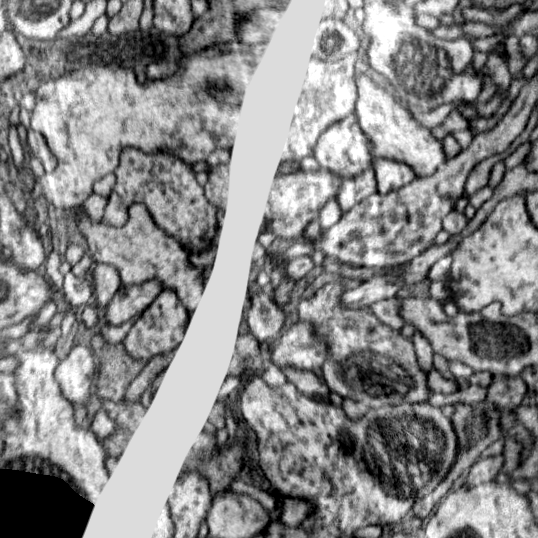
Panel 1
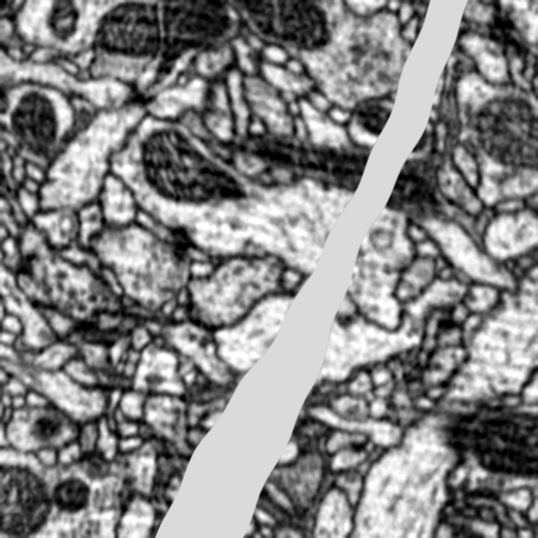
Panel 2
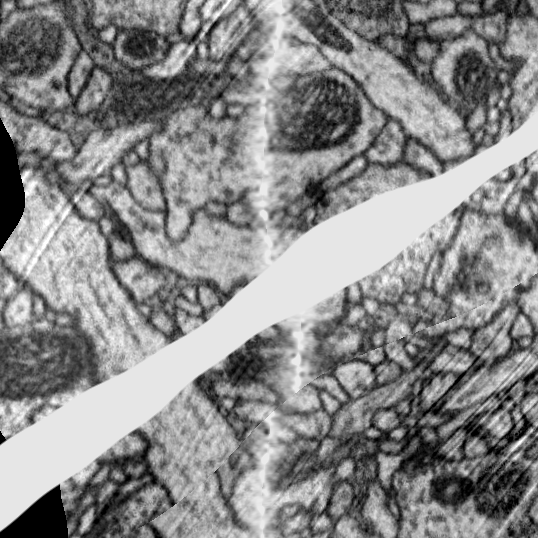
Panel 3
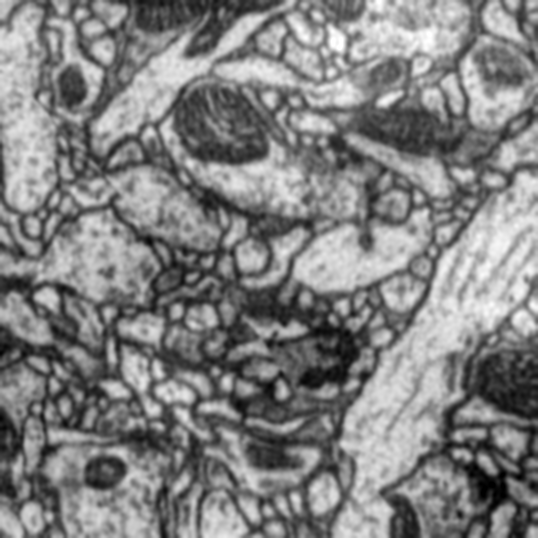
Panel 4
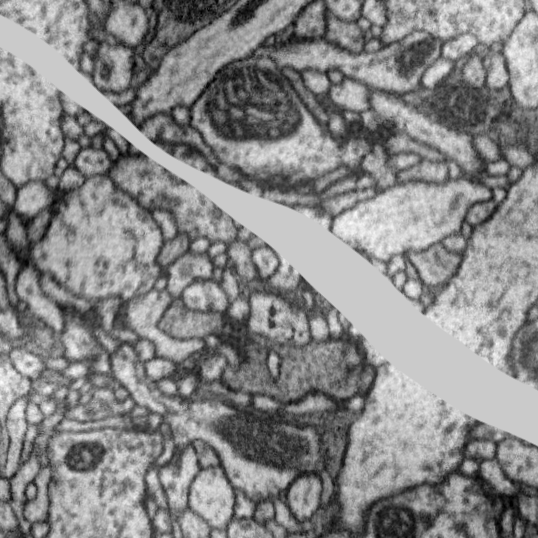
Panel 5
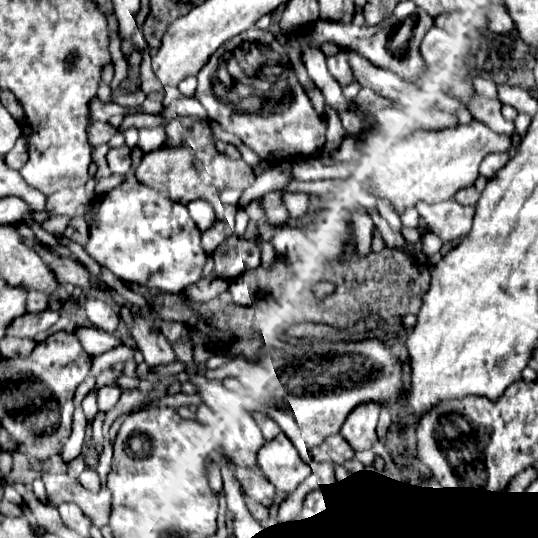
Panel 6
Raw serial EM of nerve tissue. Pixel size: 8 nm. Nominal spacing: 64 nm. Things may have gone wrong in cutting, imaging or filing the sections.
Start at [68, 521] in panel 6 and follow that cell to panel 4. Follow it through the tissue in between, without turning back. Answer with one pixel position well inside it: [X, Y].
[3, 517]

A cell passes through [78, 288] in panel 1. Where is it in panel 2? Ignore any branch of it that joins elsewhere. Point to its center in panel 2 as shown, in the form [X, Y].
[346, 405]

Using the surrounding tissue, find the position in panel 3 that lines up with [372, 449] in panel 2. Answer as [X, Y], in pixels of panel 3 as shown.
[224, 402]

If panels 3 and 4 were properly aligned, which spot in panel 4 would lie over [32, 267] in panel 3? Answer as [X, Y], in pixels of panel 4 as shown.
[509, 288]

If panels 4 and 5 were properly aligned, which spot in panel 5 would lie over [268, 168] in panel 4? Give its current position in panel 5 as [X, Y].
[305, 140]

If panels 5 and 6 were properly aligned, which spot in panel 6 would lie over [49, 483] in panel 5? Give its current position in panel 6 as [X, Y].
[111, 474]

